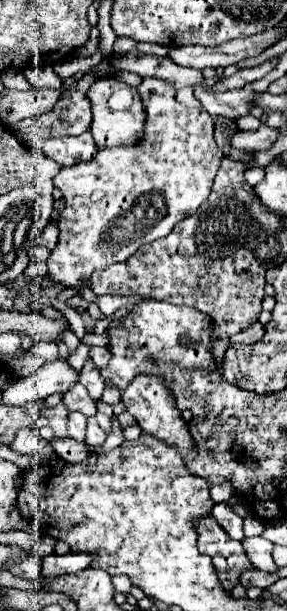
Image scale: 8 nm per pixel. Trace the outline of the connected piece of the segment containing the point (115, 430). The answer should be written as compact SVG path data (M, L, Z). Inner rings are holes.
M114 416L111 419L110 432L107 435L105 443L101 446L101 452L109 452L122 444L124 441L122 430L117 417Z

